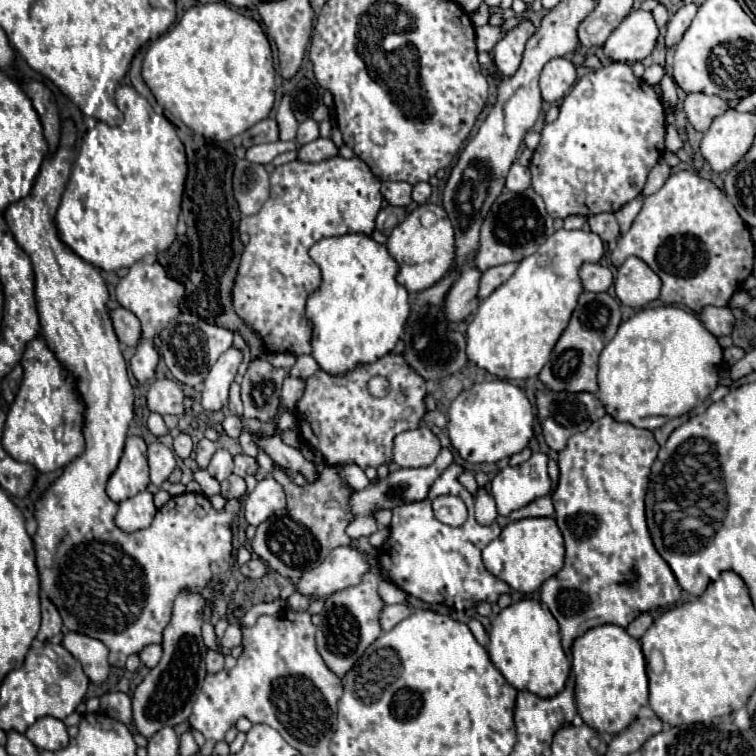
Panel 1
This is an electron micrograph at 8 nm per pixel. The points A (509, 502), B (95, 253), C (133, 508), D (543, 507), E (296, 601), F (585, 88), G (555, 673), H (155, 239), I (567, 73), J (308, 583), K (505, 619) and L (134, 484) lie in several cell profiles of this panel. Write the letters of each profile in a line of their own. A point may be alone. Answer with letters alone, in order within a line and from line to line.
A
B H
C
D
E
F
G K
I
J
L

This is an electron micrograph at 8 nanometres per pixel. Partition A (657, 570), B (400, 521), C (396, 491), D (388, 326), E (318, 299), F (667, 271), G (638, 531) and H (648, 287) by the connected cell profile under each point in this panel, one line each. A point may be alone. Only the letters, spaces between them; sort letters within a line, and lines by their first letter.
A G
B
C
D E
F
H

